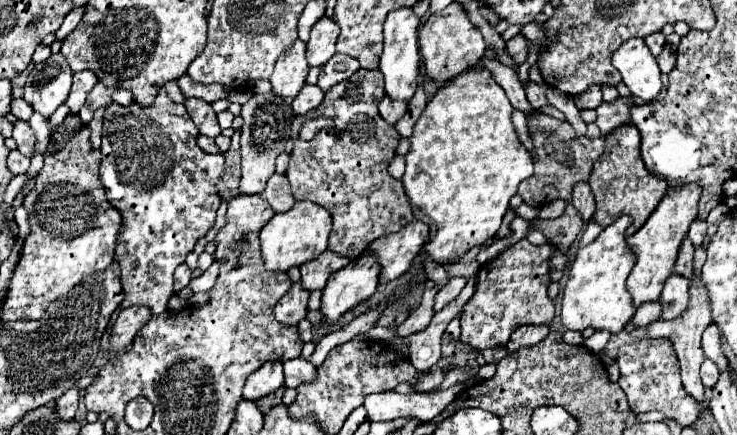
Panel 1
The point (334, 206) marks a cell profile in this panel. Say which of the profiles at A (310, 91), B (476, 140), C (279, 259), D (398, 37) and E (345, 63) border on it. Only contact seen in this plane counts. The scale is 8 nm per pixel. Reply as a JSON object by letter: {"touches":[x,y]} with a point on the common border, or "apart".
{"A":{"touches":[312,109]},"B":{"touches":[406,194]},"C":{"touches":[326,210]},"D":{"touches":[383,81]},"E":{"touches":[344,79]}}

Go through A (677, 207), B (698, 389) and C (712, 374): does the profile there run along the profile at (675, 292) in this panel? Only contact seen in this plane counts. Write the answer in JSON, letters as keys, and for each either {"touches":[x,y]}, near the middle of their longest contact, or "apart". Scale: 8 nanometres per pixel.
{"A":{"touches":[663,285]},"B":{"touches":[684,309]},"C":"apart"}

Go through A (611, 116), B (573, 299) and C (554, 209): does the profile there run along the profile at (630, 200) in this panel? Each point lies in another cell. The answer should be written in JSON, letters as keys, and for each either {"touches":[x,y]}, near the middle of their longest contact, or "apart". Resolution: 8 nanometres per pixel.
{"A":{"touches":[616,127]},"B":{"touches":[618,217]},"C":"apart"}

